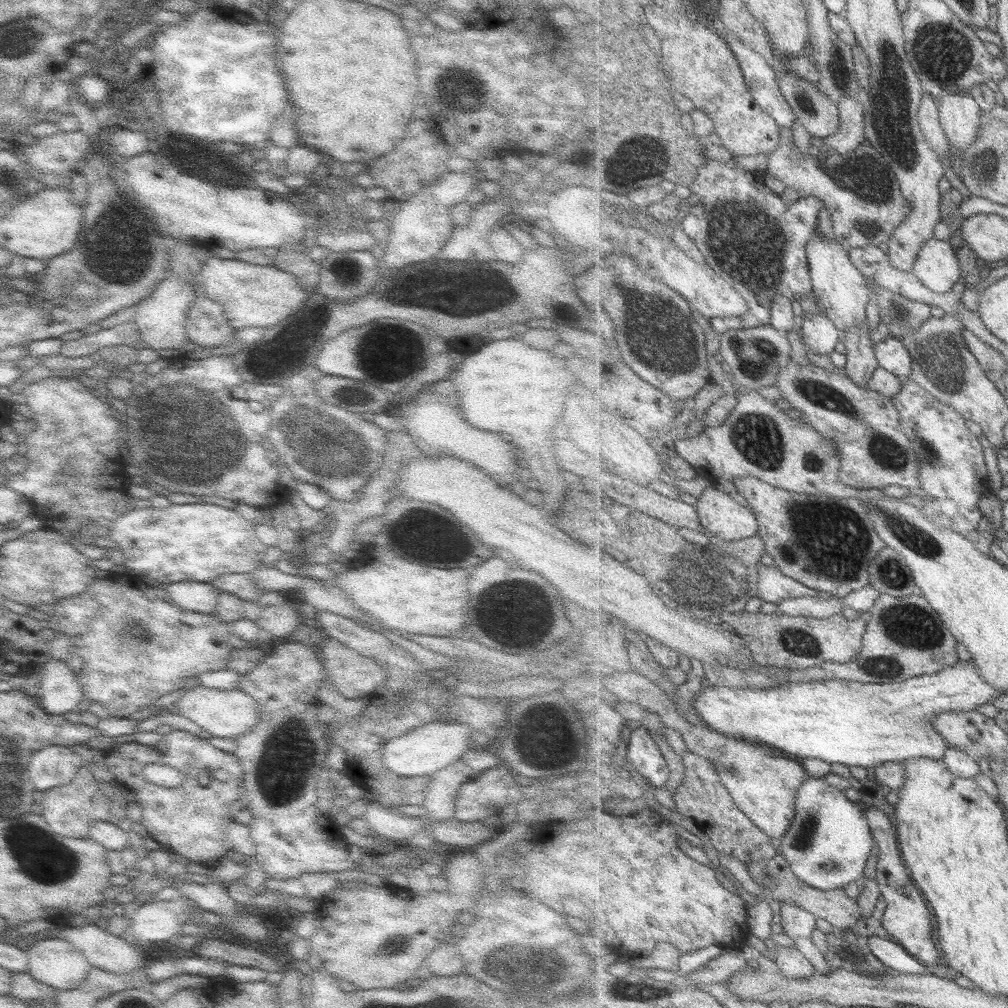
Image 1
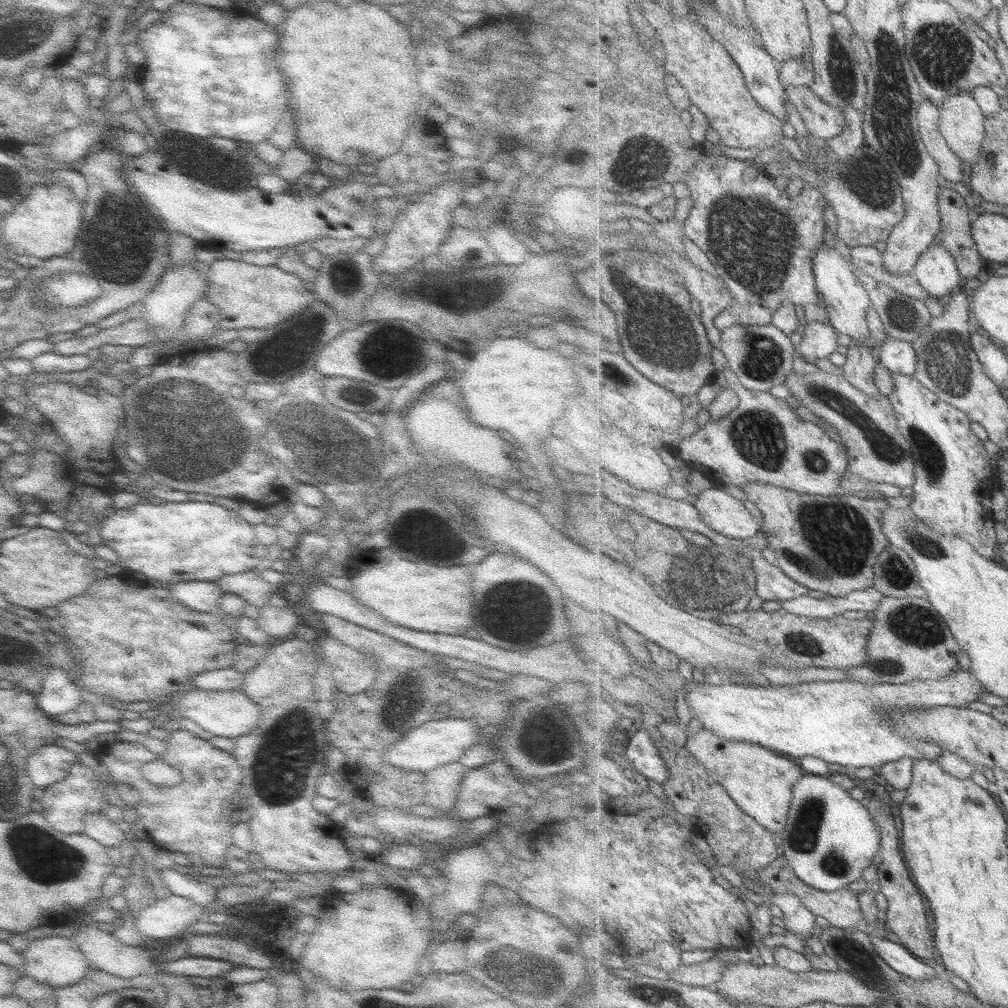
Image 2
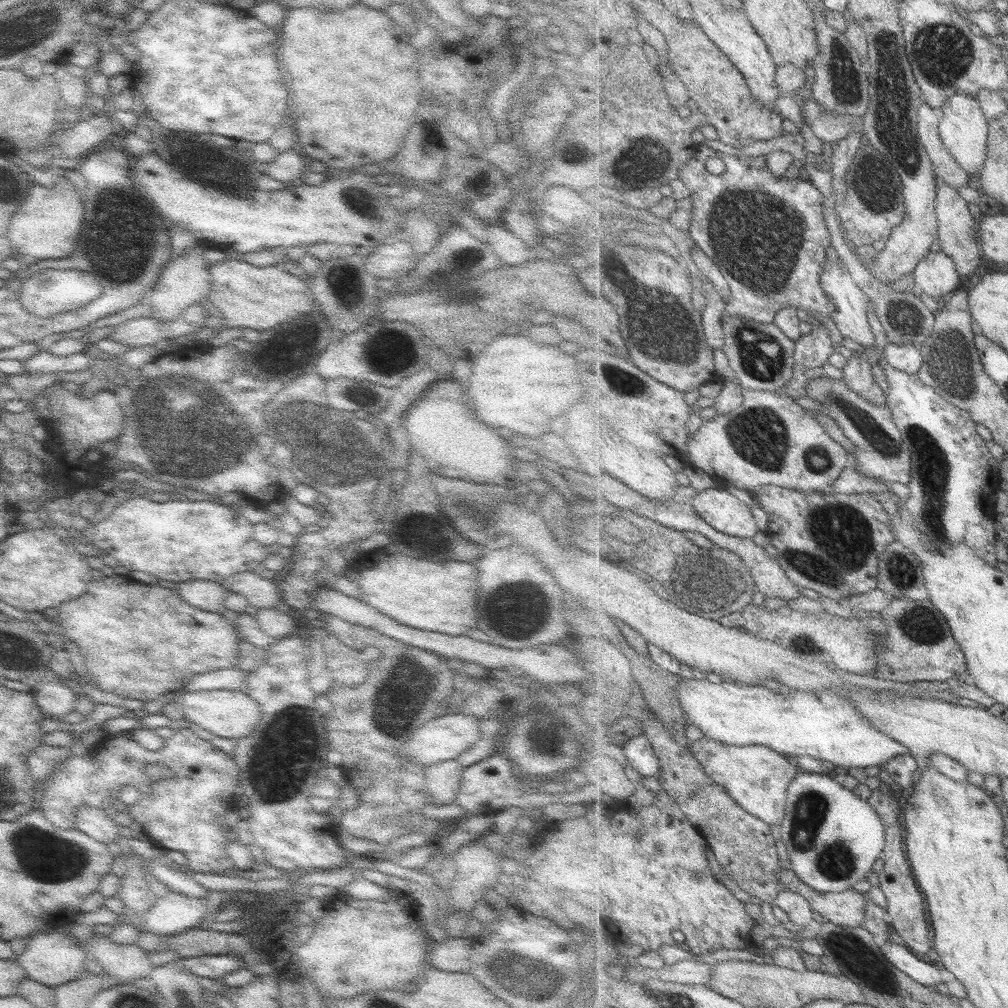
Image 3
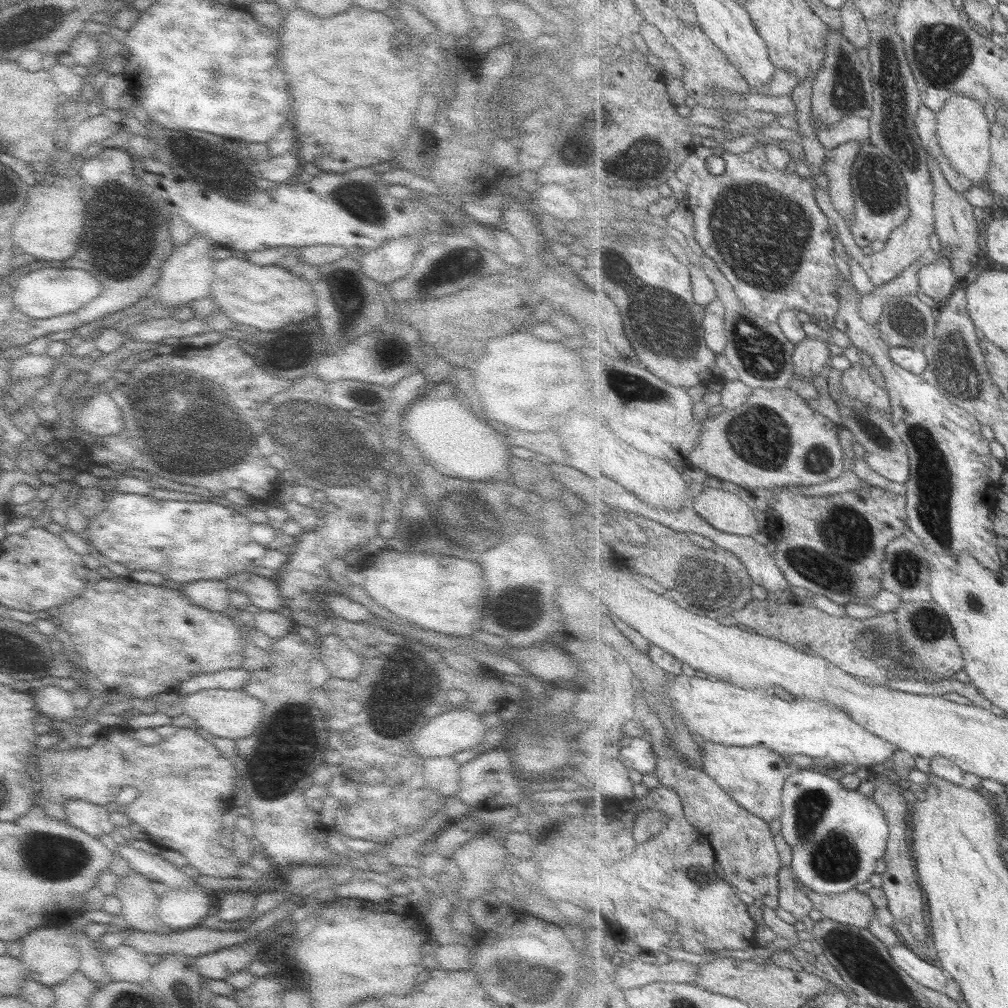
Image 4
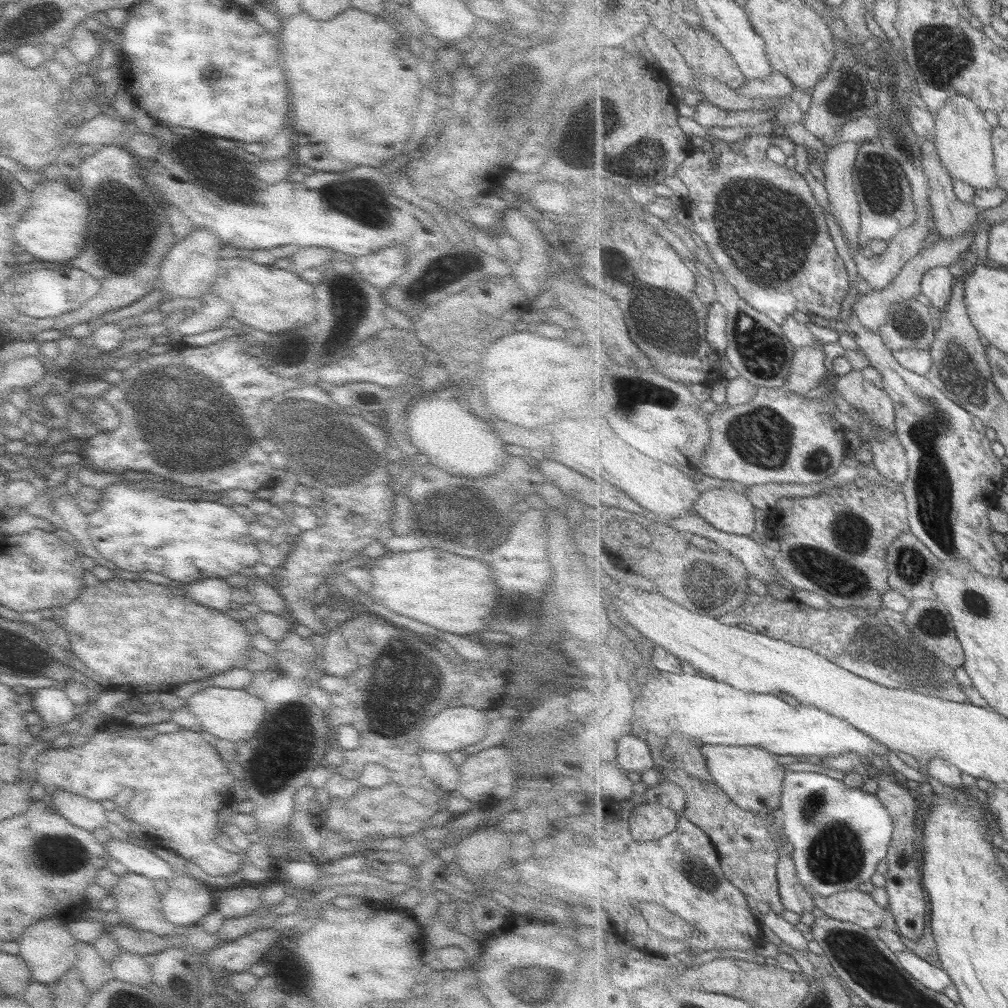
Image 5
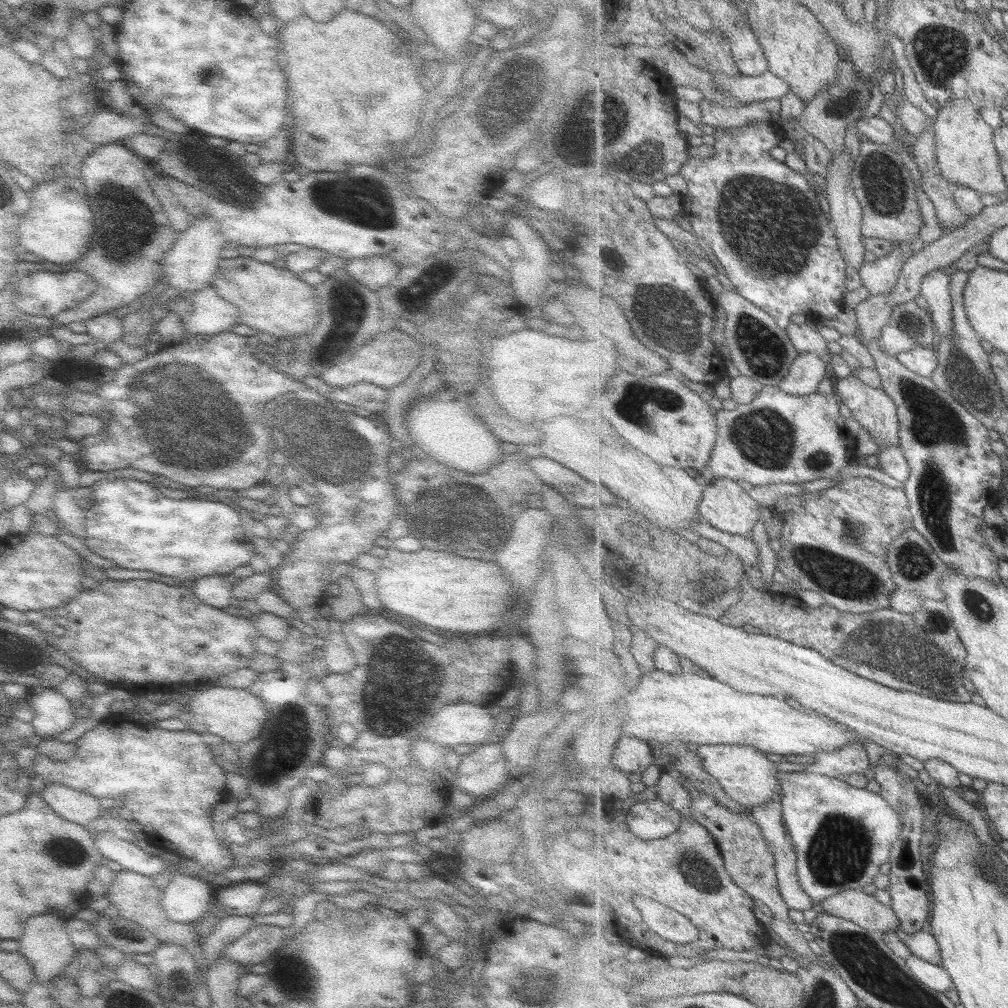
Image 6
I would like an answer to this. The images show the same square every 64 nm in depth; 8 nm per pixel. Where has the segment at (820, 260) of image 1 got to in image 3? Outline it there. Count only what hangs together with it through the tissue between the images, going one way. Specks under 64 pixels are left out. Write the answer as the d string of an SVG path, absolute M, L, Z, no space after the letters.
M827 261L822 274L822 287L836 304L836 311L833 312L831 319L836 325L839 334L864 346L866 349L875 347L877 340L875 340L875 334L873 334L873 329L868 319L870 298L853 281L853 277L851 277L851 274L847 271L847 266L843 262L839 264Z

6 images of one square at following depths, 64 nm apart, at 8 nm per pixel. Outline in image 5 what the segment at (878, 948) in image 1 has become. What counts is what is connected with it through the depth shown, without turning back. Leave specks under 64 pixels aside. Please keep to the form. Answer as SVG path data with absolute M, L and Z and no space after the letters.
M910 949L900 952L897 958L911 976L920 980L927 988L934 989L935 992L943 993L947 986L954 984L949 973L945 973L942 968L937 968L937 966L926 962Z

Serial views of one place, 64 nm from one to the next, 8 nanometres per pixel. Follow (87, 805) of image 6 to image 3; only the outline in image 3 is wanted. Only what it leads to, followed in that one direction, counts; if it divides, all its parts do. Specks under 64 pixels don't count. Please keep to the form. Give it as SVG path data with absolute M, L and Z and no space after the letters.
M77 807L74 812L75 829L105 844L115 842L119 837L118 826L106 811L95 807Z

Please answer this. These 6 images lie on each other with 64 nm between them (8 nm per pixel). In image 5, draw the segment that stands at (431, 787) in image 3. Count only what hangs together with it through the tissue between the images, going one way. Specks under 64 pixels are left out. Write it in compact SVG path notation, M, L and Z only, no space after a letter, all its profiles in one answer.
M419 750L419 762L426 777L434 780L437 786L449 794L456 790L459 780L458 768L451 763L449 754L445 752L427 752Z

